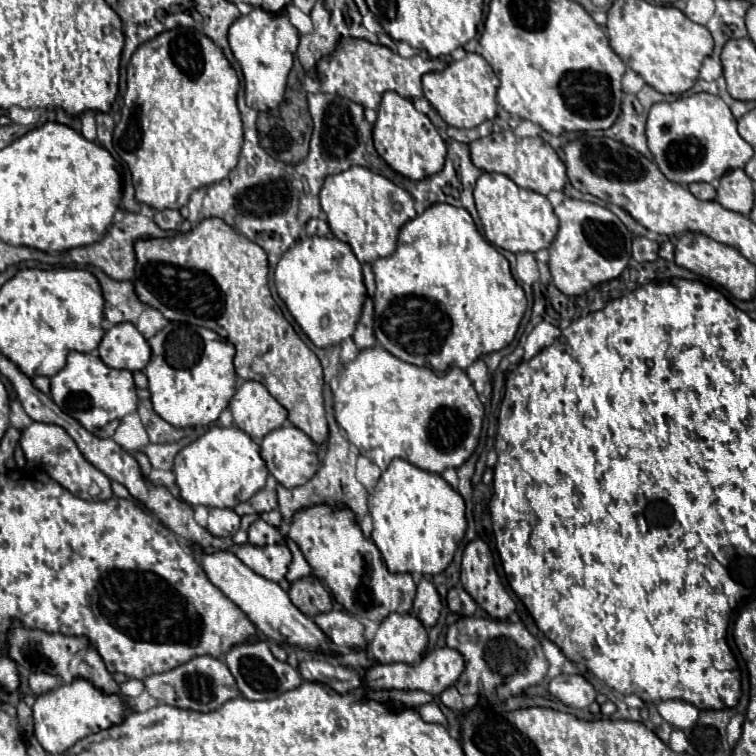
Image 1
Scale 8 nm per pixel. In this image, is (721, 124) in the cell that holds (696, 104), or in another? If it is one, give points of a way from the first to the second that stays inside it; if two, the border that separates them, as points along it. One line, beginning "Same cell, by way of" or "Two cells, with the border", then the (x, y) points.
Same cell, by way of (709, 111)

